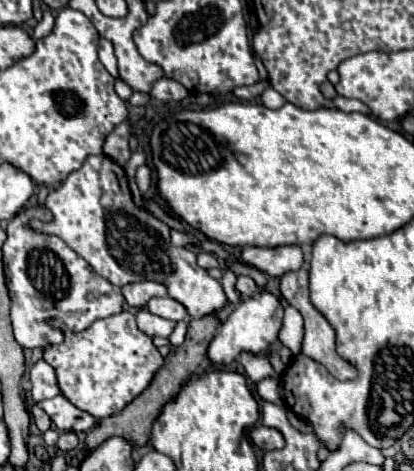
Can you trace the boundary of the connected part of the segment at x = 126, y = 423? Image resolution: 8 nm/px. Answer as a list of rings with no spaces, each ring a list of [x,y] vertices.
[[[204,316],[204,318],[200,318],[200,320],[190,320],[190,324],[188,324],[188,334],[186,334],[186,342],[180,344],[180,346],[170,348],[170,354],[166,356],[164,366],[154,374],[150,386],[148,386],[138,398],[134,398],[120,414],[114,414],[114,416],[108,416],[108,418],[104,418],[104,420],[98,420],[96,430],[92,428],[92,430],[88,432],[88,436],[86,436],[86,448],[88,448],[88,452],[94,452],[94,450],[96,450],[104,440],[108,440],[110,436],[124,436],[134,448],[144,446],[144,444],[148,442],[148,438],[150,438],[152,422],[154,422],[156,416],[160,414],[162,406],[164,406],[168,400],[172,400],[172,398],[176,396],[176,392],[180,390],[180,386],[188,380],[188,376],[194,374],[194,372],[202,366],[202,362],[204,362],[204,358],[206,358],[208,344],[210,344],[210,340],[214,338],[216,328],[218,328],[218,320],[216,320],[214,316]]]

